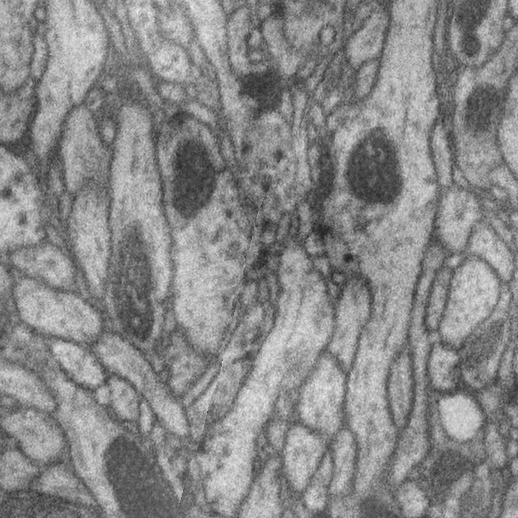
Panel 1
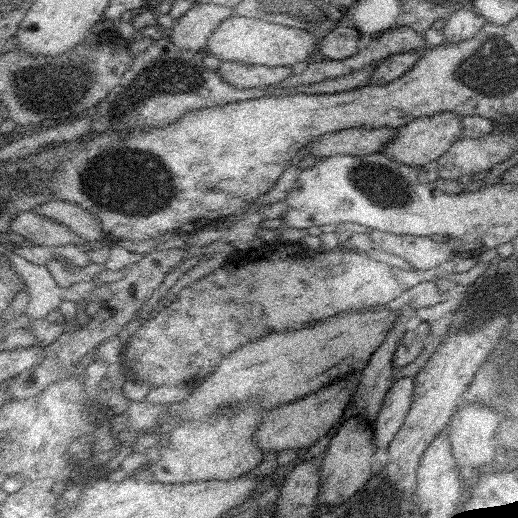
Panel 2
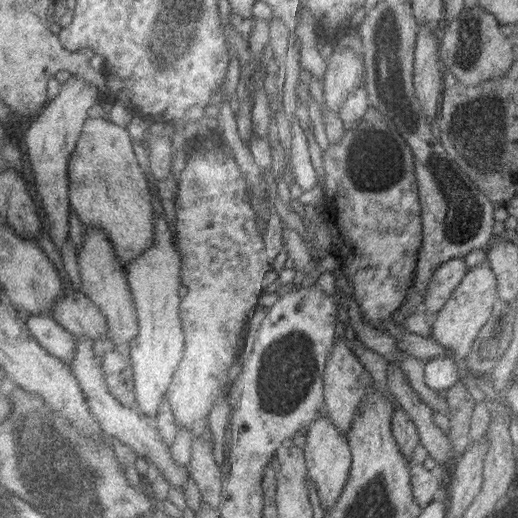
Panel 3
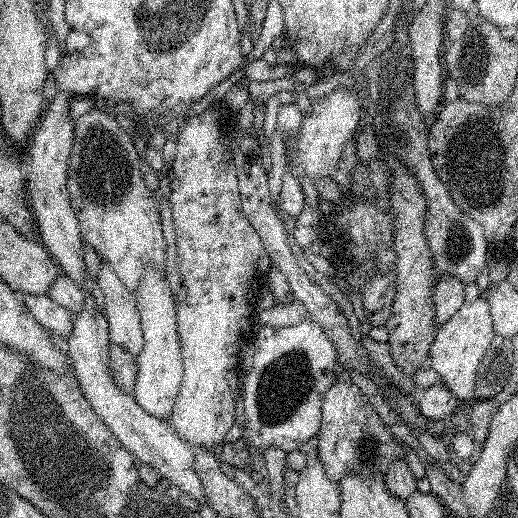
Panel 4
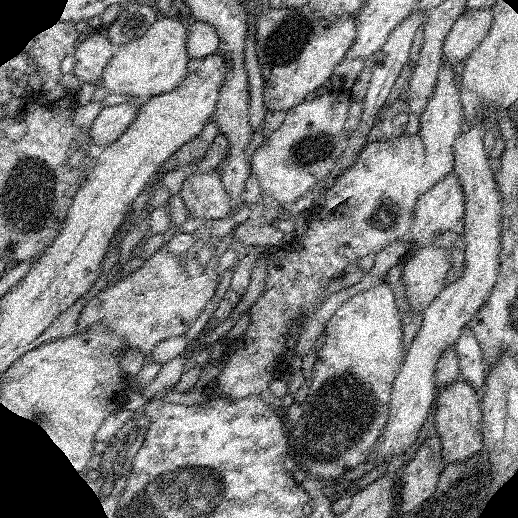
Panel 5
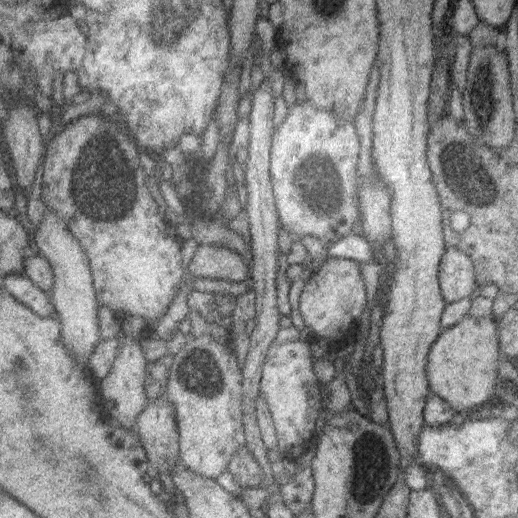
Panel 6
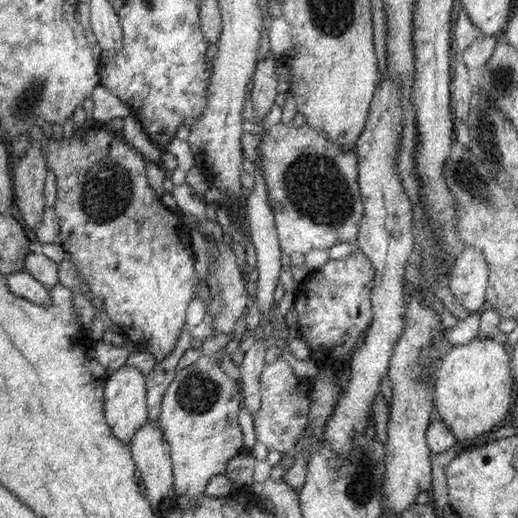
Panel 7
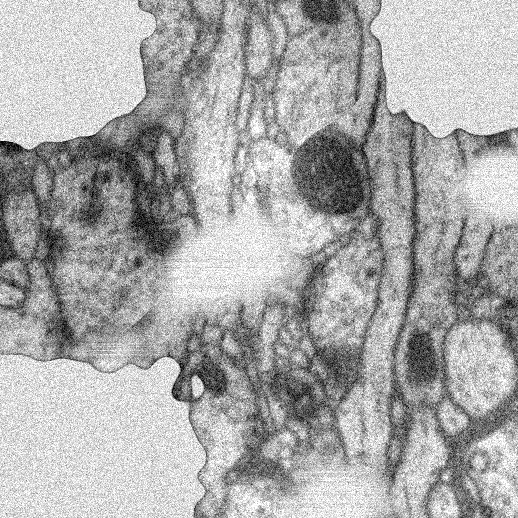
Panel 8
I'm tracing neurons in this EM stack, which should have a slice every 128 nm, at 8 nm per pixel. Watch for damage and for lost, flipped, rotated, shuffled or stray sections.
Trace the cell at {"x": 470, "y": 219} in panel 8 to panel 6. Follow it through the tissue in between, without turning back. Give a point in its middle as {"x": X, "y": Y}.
{"x": 458, "y": 280}

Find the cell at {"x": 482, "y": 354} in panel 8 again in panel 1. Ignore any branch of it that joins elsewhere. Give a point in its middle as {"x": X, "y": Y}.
{"x": 474, "y": 289}

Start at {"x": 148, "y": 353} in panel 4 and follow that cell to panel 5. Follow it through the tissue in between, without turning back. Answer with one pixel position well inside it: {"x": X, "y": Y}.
{"x": 438, "y": 208}

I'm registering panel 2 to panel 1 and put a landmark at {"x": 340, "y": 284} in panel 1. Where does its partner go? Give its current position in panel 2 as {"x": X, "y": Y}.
{"x": 287, "y": 173}

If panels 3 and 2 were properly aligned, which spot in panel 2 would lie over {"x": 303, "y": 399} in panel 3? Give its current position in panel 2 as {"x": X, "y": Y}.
{"x": 401, "y": 167}

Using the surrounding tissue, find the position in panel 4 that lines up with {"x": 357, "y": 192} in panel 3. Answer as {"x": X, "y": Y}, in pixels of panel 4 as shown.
{"x": 351, "y": 217}

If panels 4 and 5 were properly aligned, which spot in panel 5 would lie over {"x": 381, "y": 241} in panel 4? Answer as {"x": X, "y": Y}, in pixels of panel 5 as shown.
{"x": 141, "y": 201}

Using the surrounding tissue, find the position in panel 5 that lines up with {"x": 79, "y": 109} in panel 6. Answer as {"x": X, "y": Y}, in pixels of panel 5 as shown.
{"x": 315, "y": 483}

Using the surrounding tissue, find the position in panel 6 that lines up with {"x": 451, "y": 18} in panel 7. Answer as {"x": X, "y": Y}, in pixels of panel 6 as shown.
{"x": 455, "y": 8}

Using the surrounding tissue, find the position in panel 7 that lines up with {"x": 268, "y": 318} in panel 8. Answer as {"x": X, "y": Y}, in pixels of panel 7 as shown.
{"x": 260, "y": 334}

